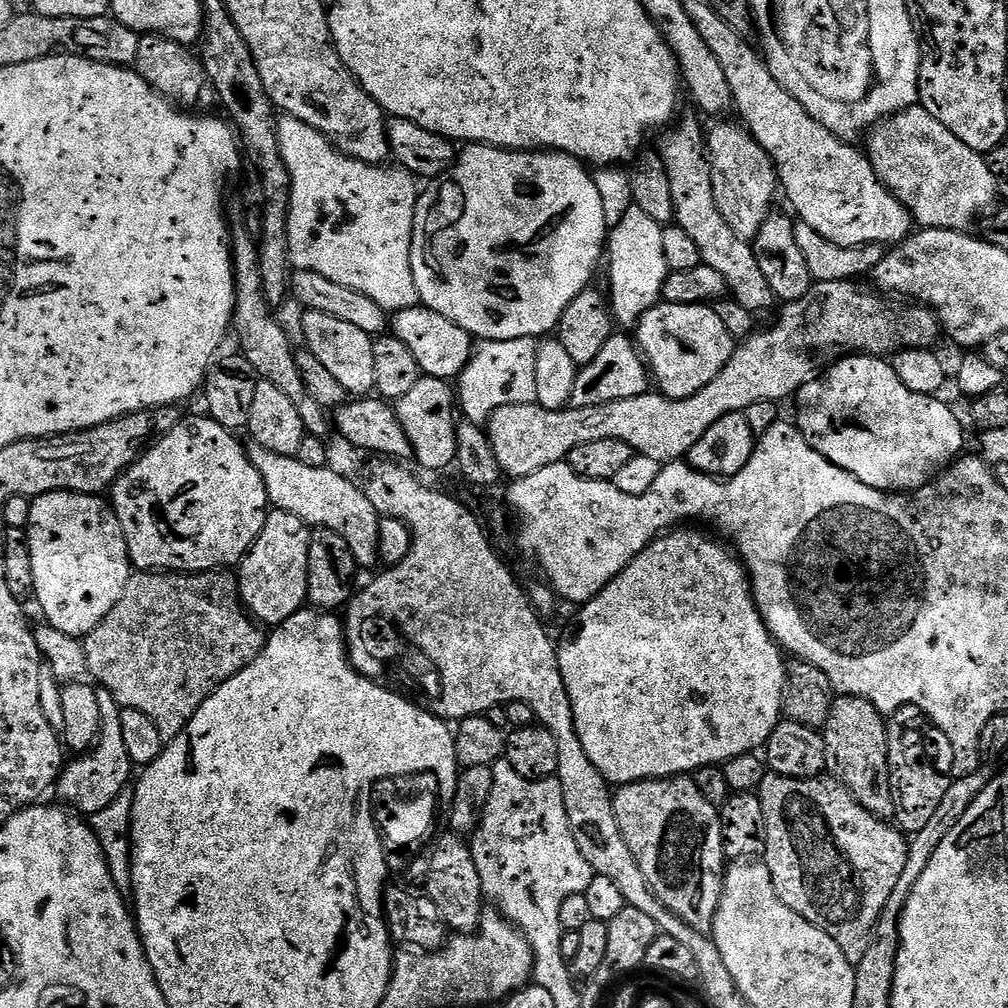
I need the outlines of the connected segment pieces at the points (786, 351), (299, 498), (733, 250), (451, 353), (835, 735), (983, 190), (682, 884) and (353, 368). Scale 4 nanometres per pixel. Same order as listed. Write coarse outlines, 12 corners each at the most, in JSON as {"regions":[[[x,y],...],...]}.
{"regions":[[[816,282],[698,394],[502,406],[508,478],[621,440],[666,465],[726,414],[795,397],[845,356],[932,348],[935,312]],[[255,442],[273,509],[334,530],[361,569],[380,564],[382,518],[357,481]],[[705,129],[663,133],[675,223],[731,299],[775,309],[751,243],[714,206]],[[423,306],[400,309],[390,332],[423,375],[455,381],[474,337]],[[837,695],[822,729],[826,772],[870,814],[896,815],[888,724]],[[930,110],[867,133],[878,178],[920,228],[997,203],[987,159]],[[688,774],[621,784],[622,838],[662,906],[711,933],[717,805]],[[305,311],[307,351],[356,398],[375,389],[373,337]]]}

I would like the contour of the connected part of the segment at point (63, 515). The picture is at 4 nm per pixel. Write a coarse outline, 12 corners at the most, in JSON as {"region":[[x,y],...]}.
{"region":[[43,492],[26,529],[34,600],[83,638],[133,574],[111,503]]}

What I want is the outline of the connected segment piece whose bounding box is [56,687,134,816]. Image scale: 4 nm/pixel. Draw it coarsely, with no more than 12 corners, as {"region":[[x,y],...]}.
{"region":[[96,688],[96,745],[65,765],[56,794],[84,816],[126,788],[134,765],[122,709]]}

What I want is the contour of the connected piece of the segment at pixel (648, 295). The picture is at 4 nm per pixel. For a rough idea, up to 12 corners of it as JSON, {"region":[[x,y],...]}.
{"region":[[628,206],[606,241],[610,311],[632,330],[661,303],[664,228]]}

